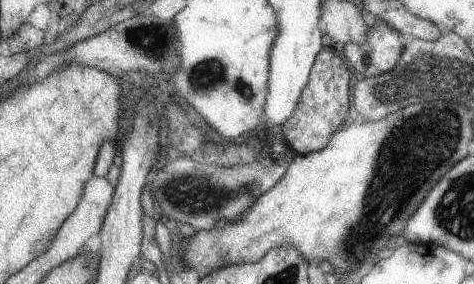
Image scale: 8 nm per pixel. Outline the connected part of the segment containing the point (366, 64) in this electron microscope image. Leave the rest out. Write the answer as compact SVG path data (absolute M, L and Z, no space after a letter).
M376 20L365 43L346 42L342 55L360 77L373 77L392 69L404 50L405 38L387 23Z

